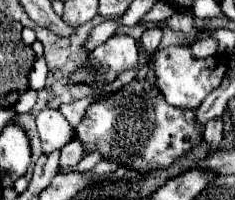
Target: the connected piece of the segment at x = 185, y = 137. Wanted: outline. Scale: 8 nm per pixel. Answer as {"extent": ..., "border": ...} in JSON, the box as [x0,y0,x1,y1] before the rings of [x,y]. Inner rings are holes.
{"extent":[75,81,205,173],"border":[[[131,81],[121,91],[95,101],[87,107],[85,117],[75,129],[75,139],[85,147],[85,153],[99,151],[105,161],[115,161],[127,169],[149,173],[169,167],[195,145],[203,141],[205,125],[195,121],[195,109],[173,107],[165,101],[159,87],[151,81]]]}

